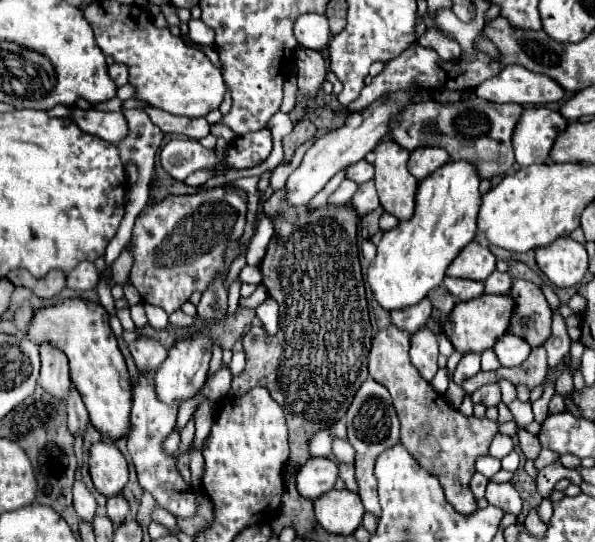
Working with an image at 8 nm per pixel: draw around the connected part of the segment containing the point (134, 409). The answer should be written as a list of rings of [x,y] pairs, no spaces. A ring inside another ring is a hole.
[[[143,372],[139,382],[133,388],[133,406],[131,406],[131,426],[129,426],[129,438],[127,448],[133,458],[137,480],[143,490],[147,490],[159,508],[167,510],[175,518],[191,518],[197,514],[197,498],[189,490],[189,484],[183,480],[183,476],[177,470],[177,458],[169,452],[165,452],[163,442],[173,432],[177,410],[175,406],[163,406],[155,398],[155,388],[151,386],[151,380]]]

